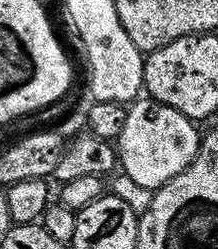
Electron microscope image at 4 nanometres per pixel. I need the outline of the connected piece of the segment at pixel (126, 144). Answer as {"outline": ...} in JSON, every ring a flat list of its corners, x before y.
{"outline":[[137,99,131,107,127,109,128,117,122,126,122,134,114,144,118,153,118,164,123,175,137,189,155,190,169,184,194,162,200,149,202,132,178,110,154,99]]}

